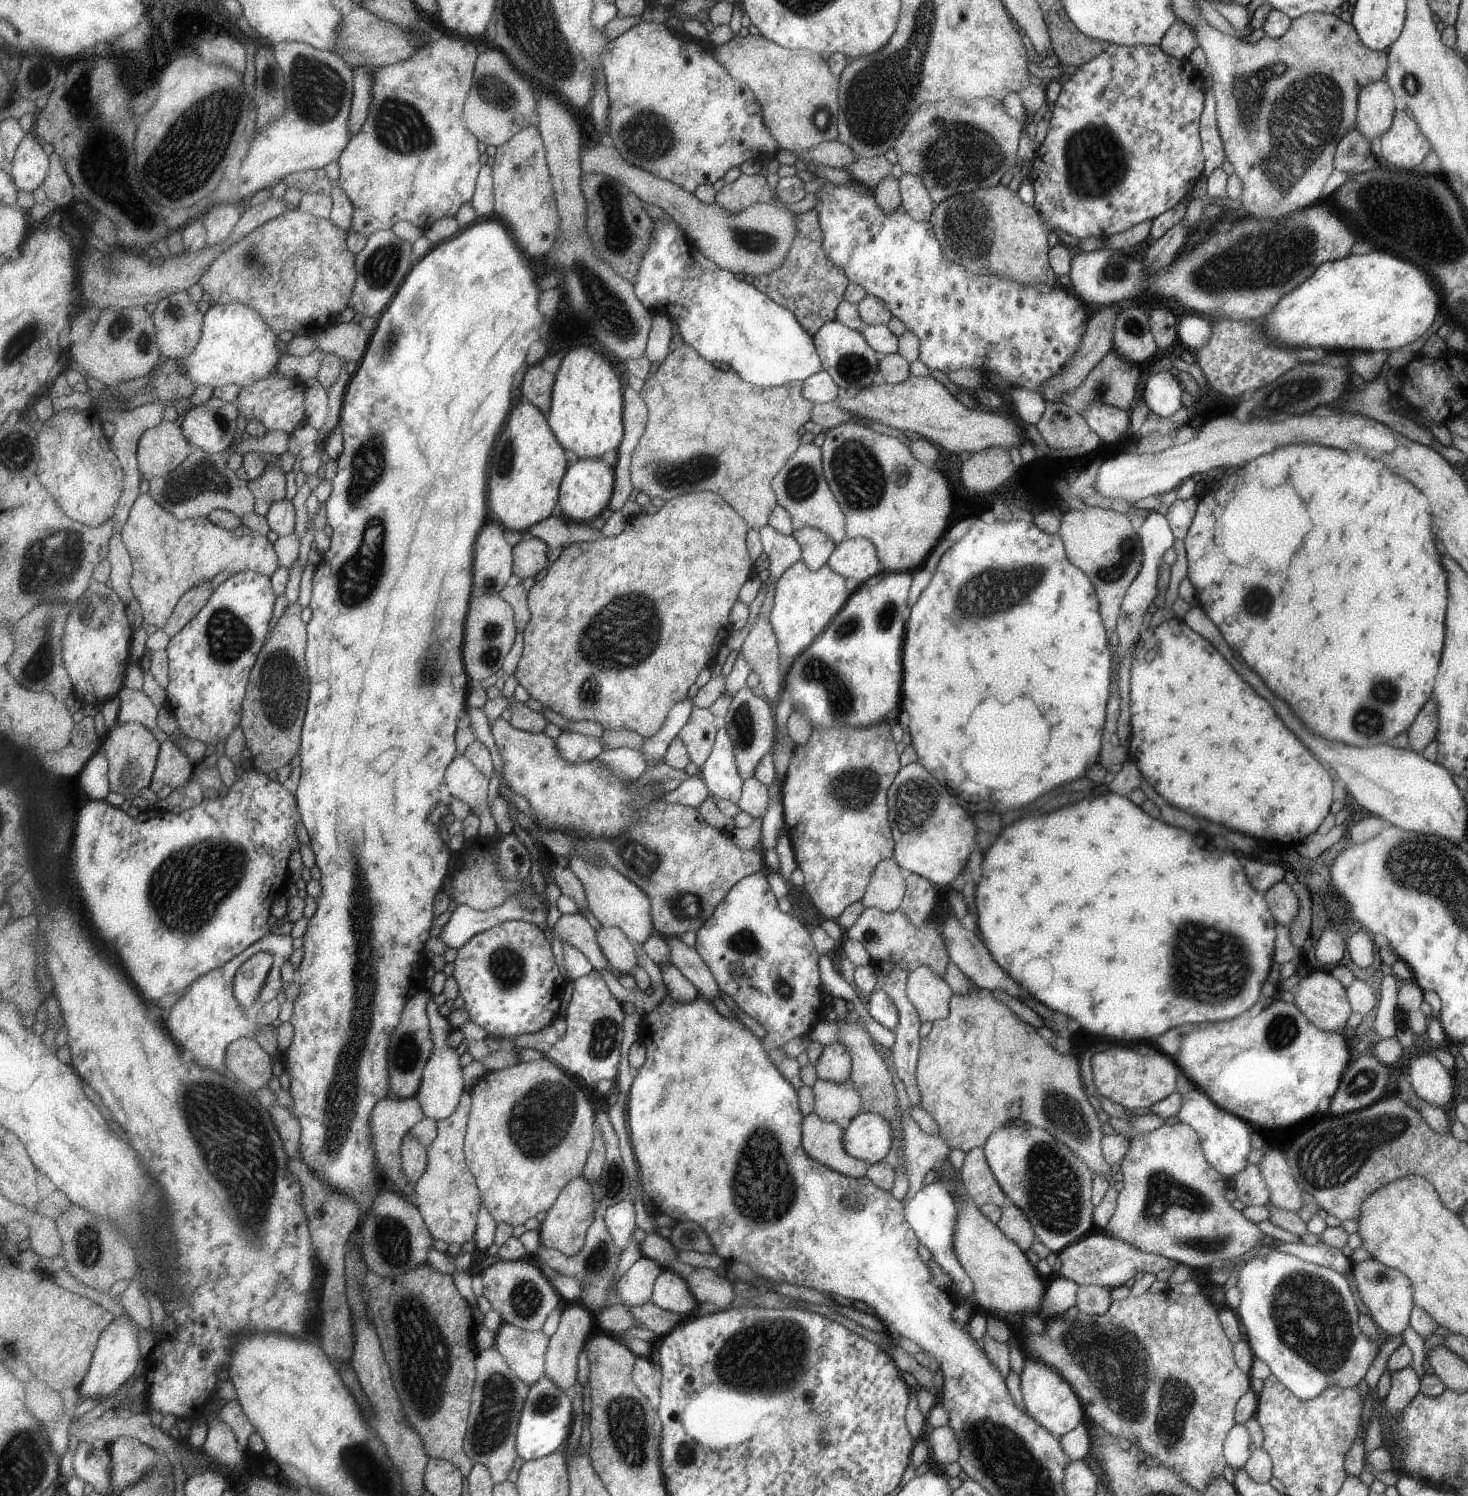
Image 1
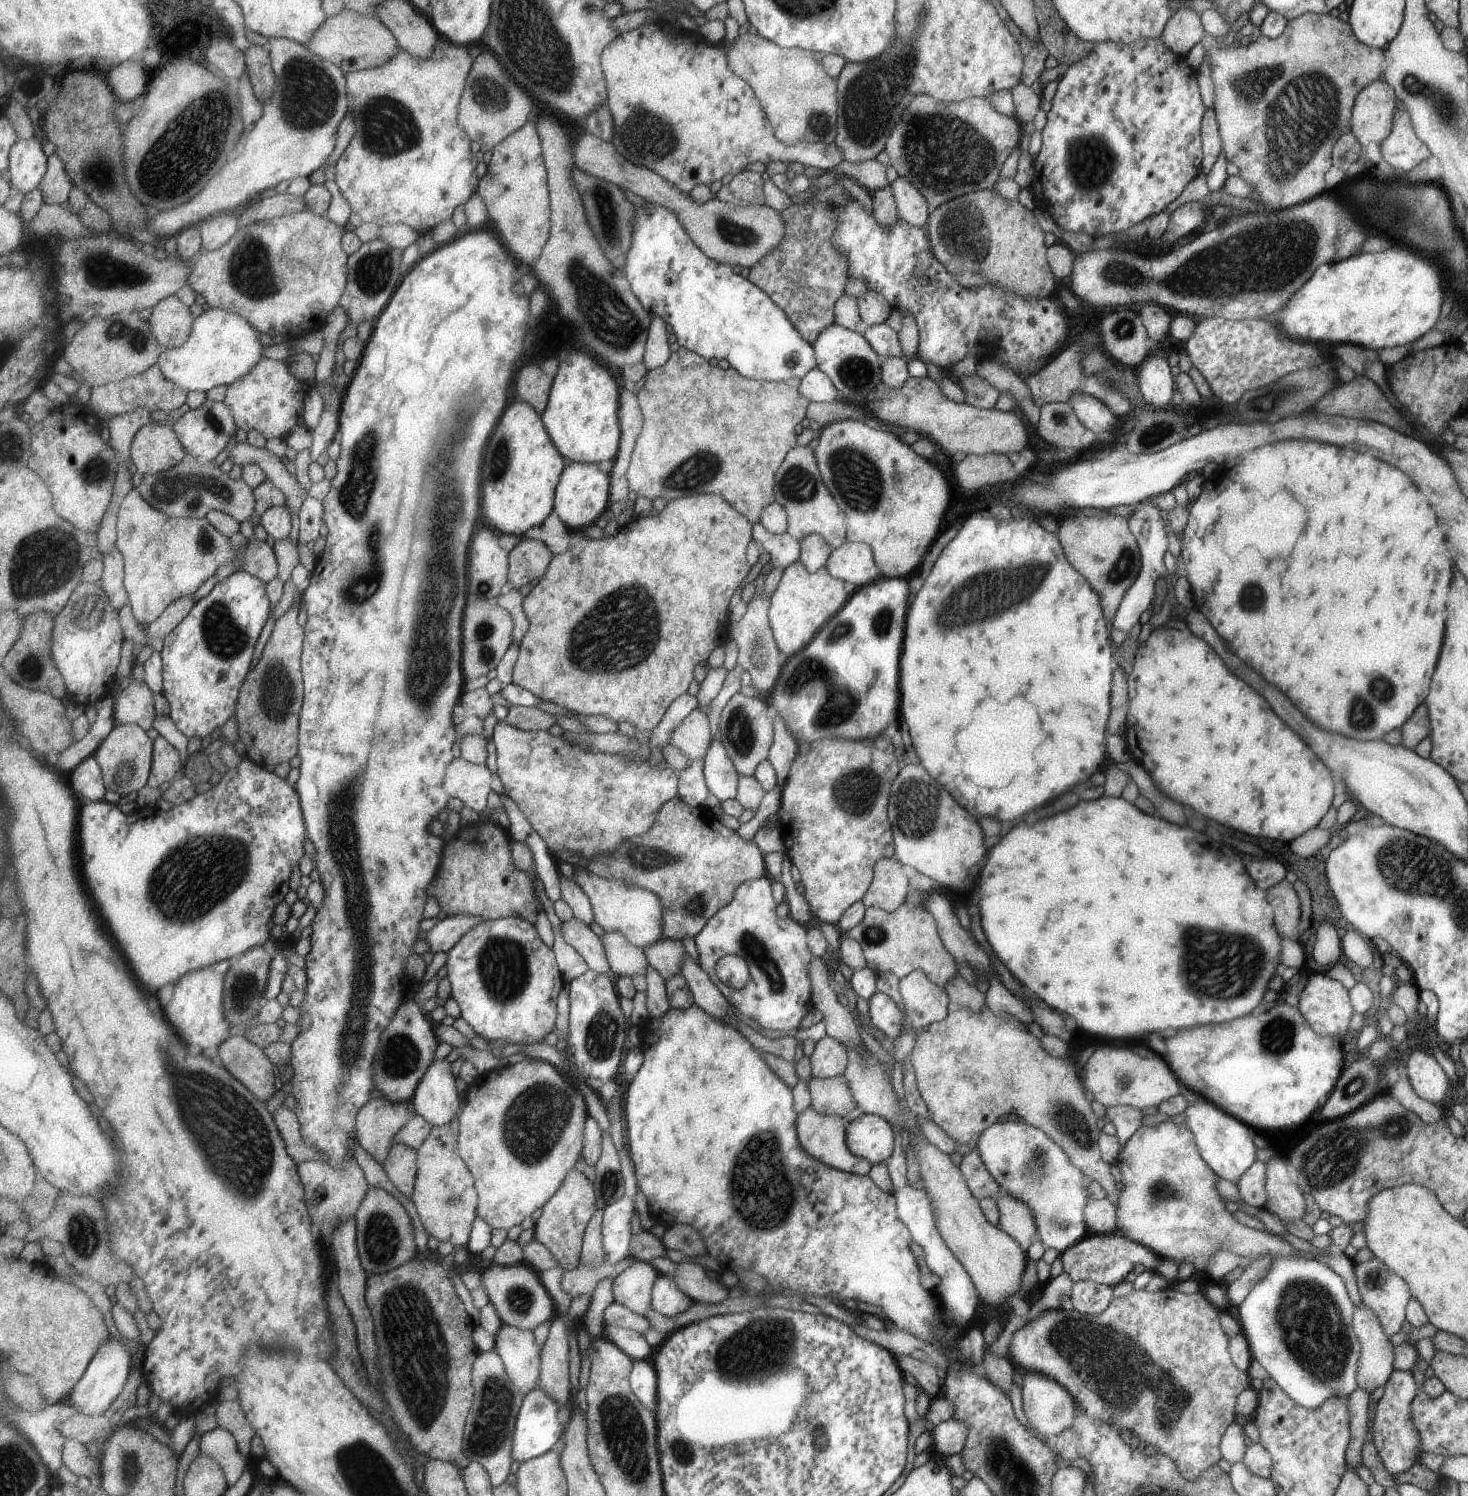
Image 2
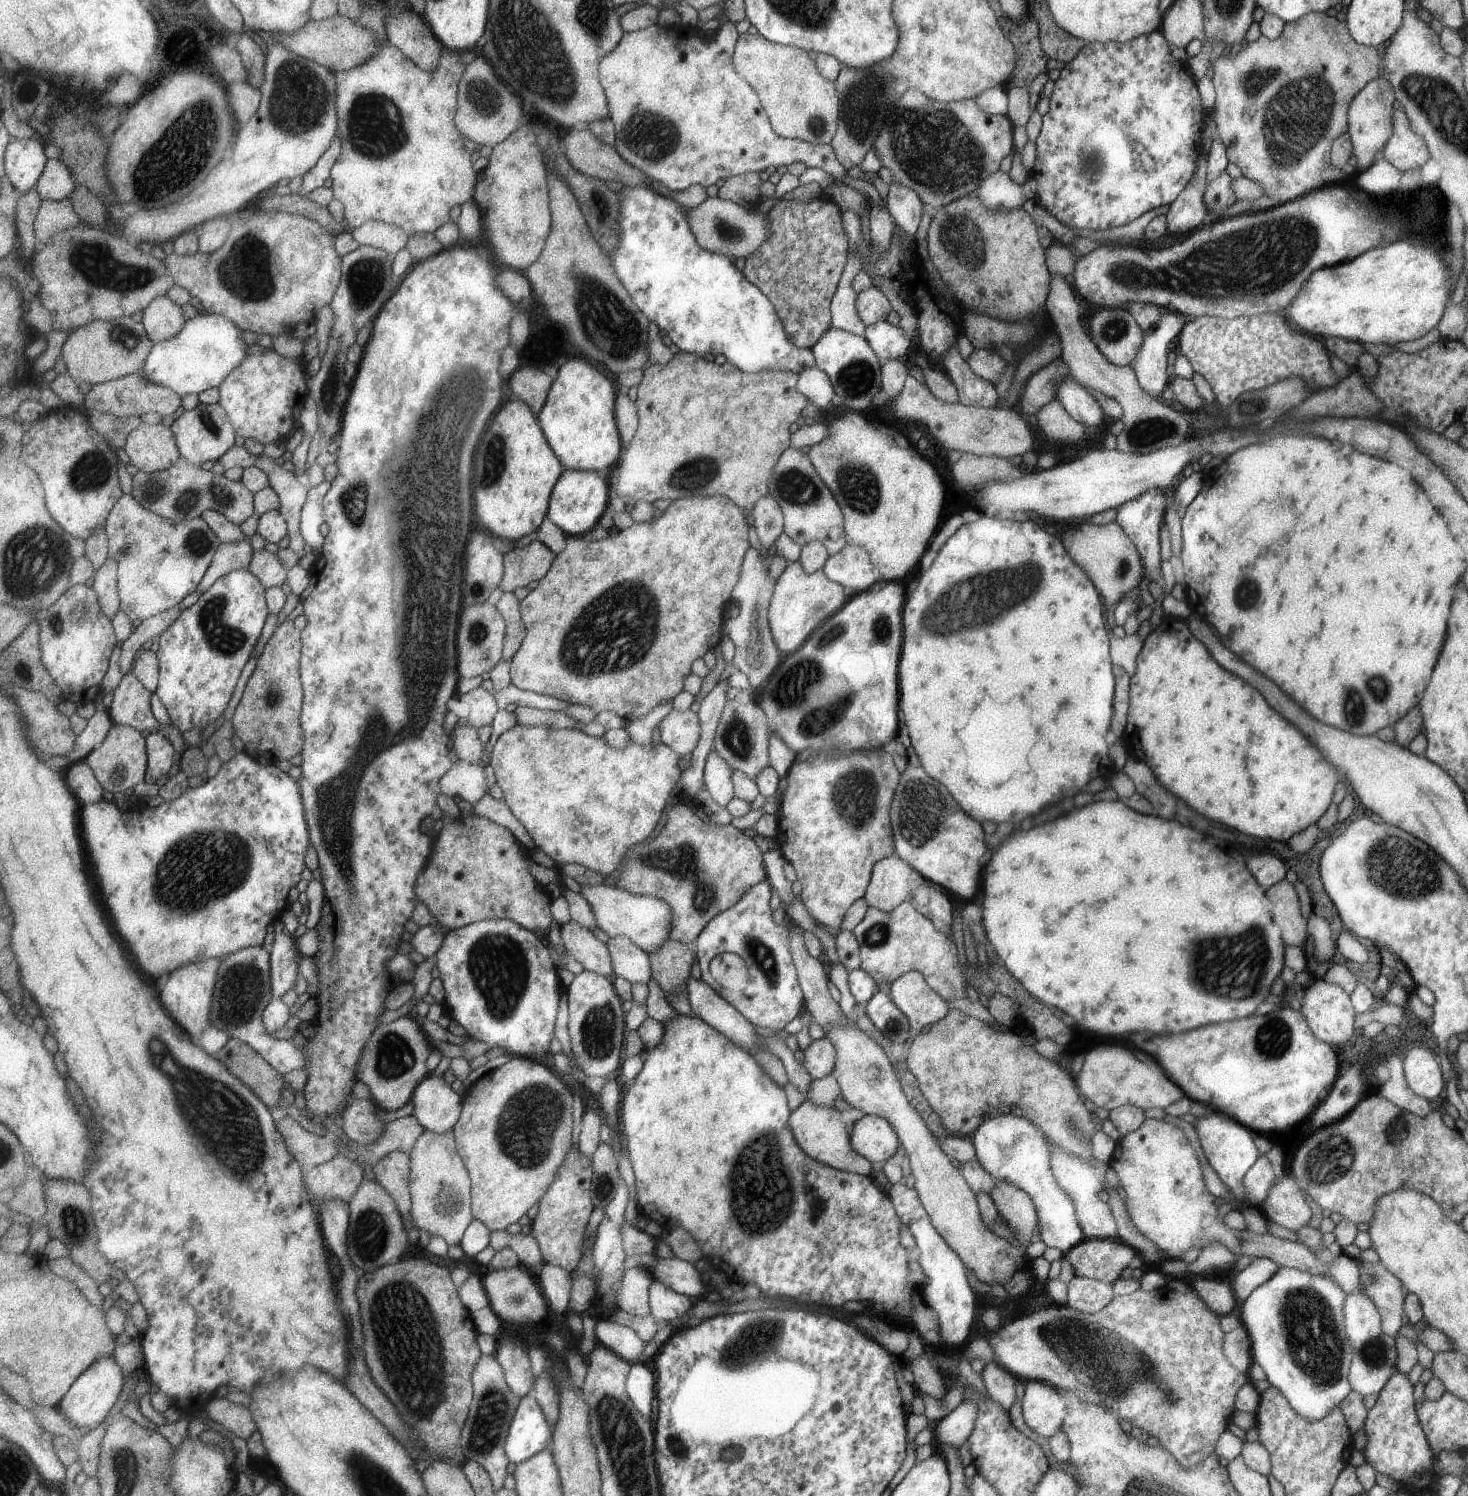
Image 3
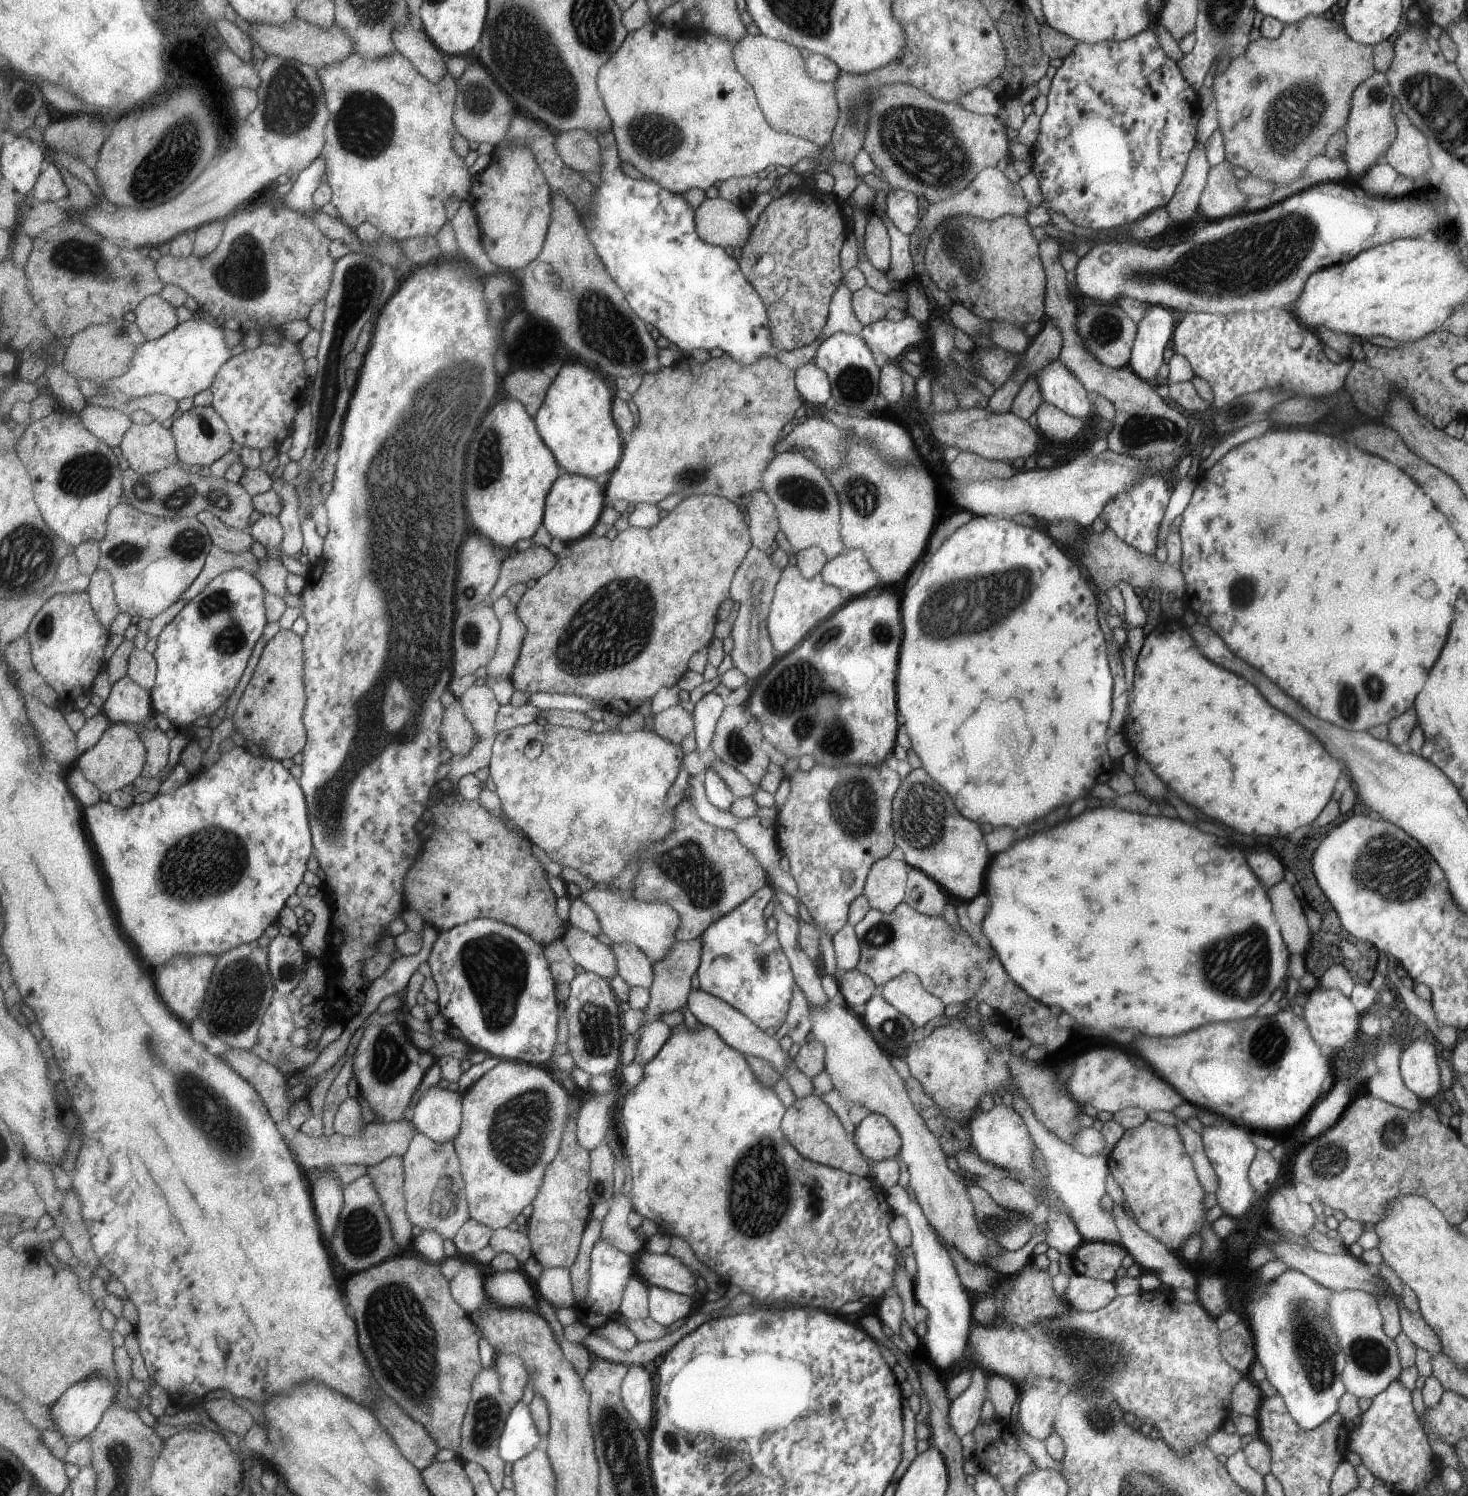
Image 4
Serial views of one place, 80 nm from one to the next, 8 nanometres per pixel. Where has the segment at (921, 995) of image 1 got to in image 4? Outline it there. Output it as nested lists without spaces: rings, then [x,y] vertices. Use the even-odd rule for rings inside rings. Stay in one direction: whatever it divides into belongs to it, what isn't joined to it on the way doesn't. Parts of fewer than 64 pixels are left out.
[[[905,971],[888,980],[878,993],[904,1014],[913,1026],[923,1026],[932,1018],[945,1015],[945,1004],[936,996],[929,994],[916,974]]]

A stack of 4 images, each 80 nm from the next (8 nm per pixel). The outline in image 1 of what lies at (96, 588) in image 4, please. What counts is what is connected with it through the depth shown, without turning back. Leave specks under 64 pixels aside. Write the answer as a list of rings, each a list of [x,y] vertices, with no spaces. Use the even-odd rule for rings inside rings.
[[[115,533],[111,537],[108,559],[112,562],[112,575],[109,584],[128,604],[133,598],[136,598],[135,591],[131,586],[134,562],[121,533]]]

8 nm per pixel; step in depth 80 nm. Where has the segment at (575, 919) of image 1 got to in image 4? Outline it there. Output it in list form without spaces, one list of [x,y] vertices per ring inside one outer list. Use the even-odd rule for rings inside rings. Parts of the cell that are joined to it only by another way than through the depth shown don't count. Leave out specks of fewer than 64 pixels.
[[[570,925],[561,942],[567,948],[570,959],[585,971],[596,972],[609,981],[618,974],[618,960],[613,949],[599,942],[595,935]]]

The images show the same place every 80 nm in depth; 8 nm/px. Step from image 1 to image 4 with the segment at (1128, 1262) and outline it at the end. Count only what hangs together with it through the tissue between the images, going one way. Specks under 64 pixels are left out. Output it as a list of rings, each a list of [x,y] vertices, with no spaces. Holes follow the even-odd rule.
[[[1083,1240],[1075,1256],[1076,1271],[1092,1279],[1113,1281],[1126,1250],[1119,1244]]]

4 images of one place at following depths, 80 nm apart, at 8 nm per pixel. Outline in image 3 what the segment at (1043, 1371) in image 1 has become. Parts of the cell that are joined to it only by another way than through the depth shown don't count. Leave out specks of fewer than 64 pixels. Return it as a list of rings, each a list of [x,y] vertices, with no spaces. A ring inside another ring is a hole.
[[[1026,1381],[1021,1401],[1022,1417],[1024,1422],[1032,1431],[1043,1437],[1050,1438],[1055,1431],[1060,1430],[1064,1416],[1066,1415],[1066,1403],[1064,1398],[1055,1390],[1052,1385],[1043,1381]]]

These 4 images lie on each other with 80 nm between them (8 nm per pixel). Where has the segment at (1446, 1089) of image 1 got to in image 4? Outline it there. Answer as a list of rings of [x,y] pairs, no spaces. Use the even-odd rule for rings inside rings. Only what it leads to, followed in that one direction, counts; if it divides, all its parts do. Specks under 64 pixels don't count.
[[[1417,1040],[1400,1053],[1399,1072],[1403,1084],[1420,1100],[1429,1100],[1439,1092],[1439,1068],[1435,1048]]]

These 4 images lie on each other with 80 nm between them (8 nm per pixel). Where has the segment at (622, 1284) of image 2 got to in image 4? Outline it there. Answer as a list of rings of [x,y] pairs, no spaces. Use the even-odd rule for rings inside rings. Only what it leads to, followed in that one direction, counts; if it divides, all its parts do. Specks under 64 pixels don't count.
[[[634,1272],[629,1279],[628,1288],[620,1308],[621,1315],[629,1321],[643,1320],[650,1316],[650,1286]]]

